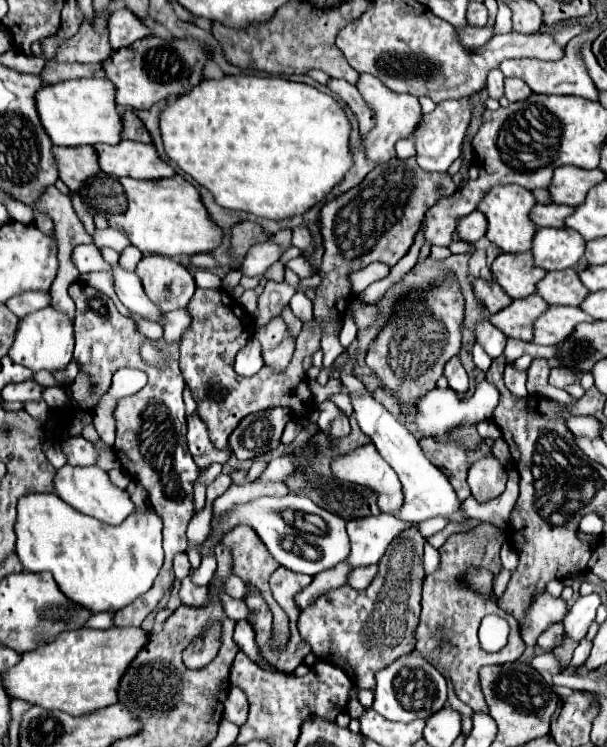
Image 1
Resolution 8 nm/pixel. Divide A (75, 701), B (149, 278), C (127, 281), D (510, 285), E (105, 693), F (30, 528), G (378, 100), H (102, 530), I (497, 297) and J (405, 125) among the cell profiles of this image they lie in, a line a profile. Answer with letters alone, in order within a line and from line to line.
A E
B
C
D
F H
G J
I

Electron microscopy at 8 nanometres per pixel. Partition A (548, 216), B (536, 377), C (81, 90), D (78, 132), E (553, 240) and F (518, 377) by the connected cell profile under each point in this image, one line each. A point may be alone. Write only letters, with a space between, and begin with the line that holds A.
A
B
C D
E
F

